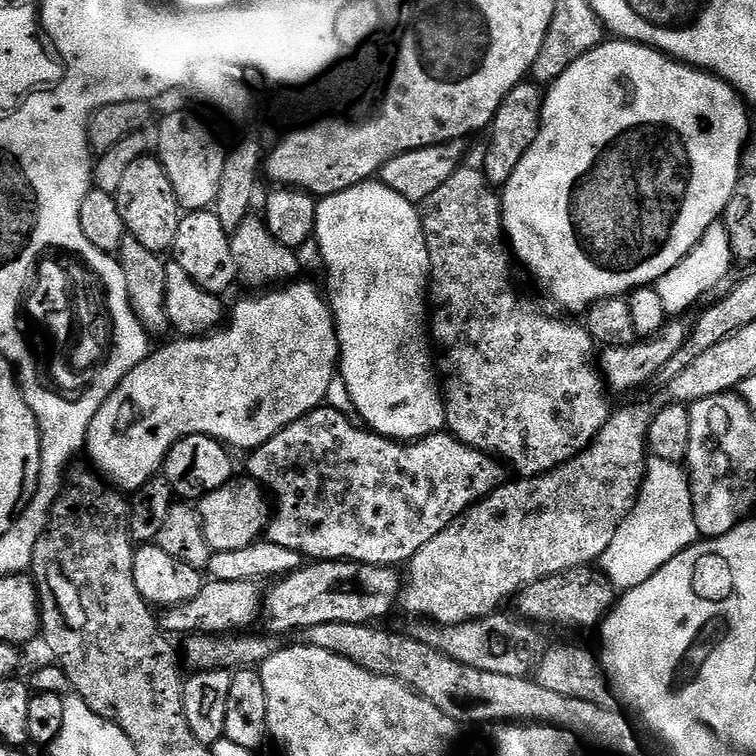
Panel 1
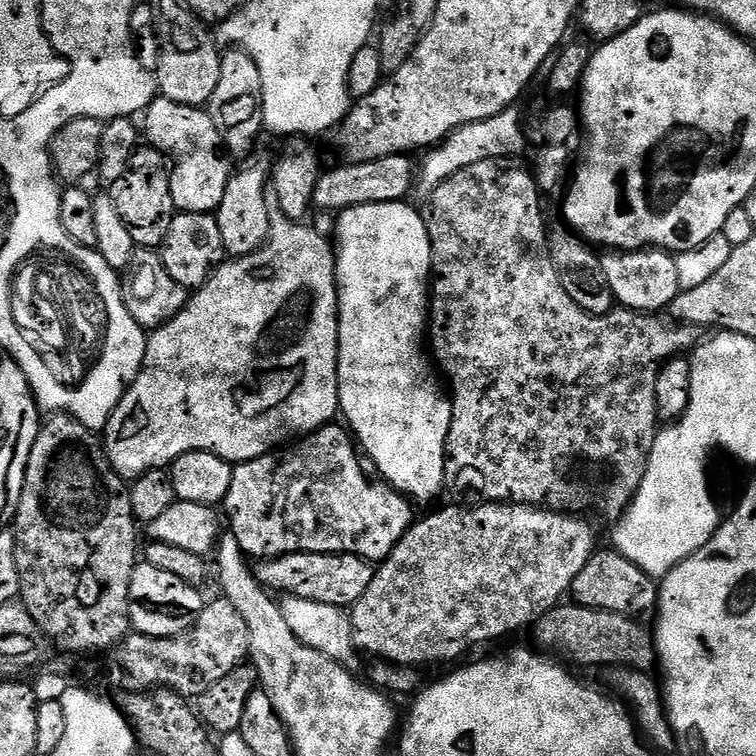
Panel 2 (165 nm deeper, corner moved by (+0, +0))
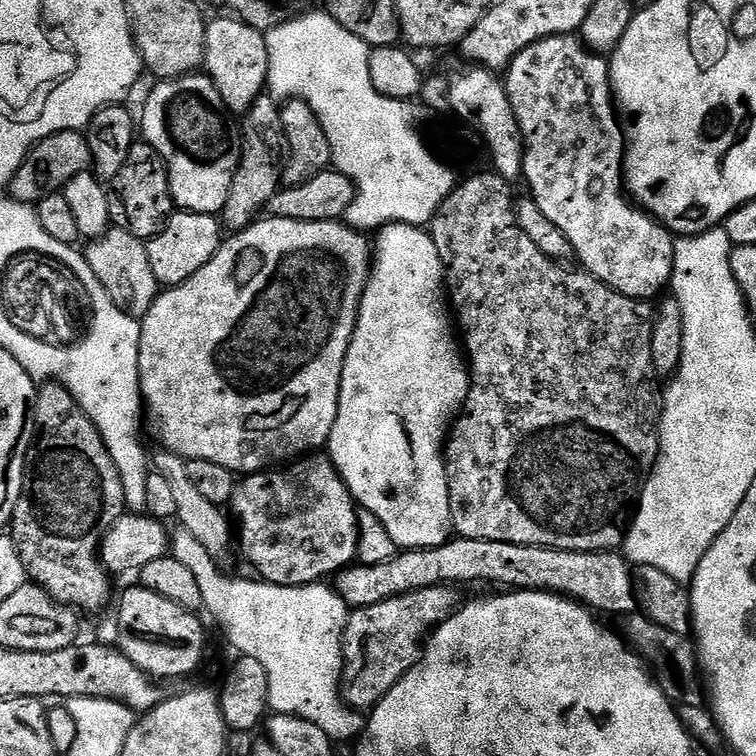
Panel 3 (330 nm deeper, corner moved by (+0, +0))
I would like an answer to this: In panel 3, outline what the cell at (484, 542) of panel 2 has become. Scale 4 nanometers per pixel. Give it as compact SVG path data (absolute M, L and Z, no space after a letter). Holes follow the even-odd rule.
M451 587L423 588L410 594L402 594L390 598L386 602L378 602L369 608L357 608L348 617L343 639L343 679L340 682L340 695L349 708L371 710L402 677L412 669L422 652L422 645L432 629L452 615L457 607L458 599Z

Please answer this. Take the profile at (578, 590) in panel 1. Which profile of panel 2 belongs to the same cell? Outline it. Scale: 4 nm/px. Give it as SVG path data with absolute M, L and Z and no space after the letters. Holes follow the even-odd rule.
M597 550L593 552L582 574L574 578L570 596L575 603L587 608L610 610L633 618L645 618L644 616L651 617L657 611L660 589L657 581L650 574L646 574L646 570L634 566L634 562L630 562L630 558L626 558L621 552Z

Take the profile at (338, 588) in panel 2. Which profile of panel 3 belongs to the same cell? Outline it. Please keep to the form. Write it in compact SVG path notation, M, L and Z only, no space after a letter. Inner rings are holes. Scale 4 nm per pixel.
M449 538L437 548L409 548L397 551L384 562L377 565L366 565L359 562L340 569L334 576L334 589L348 605L349 609L369 608L378 602L386 602L395 596L417 592L423 588L457 586L462 582L494 582L501 587L514 590L539 590L565 595L591 610L605 614L622 614L628 616L637 611L634 576L627 559L617 551L584 552L566 551L564 548L544 548L522 546L516 543L494 542L493 540Z

